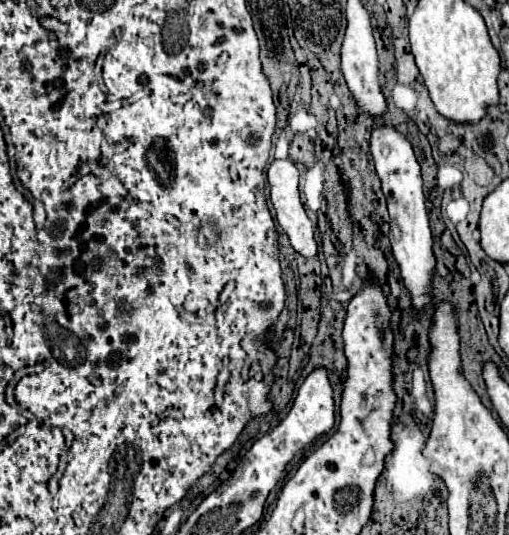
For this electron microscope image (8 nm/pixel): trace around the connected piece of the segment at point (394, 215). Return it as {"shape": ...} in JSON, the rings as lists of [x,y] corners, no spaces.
{"shape":[[[383,125],[371,131],[371,157],[377,169],[377,175],[383,185],[383,195],[387,197],[389,209],[389,239],[393,247],[395,261],[399,263],[403,283],[407,285],[415,309],[423,309],[429,303],[429,285],[435,269],[435,255],[433,255],[433,237],[429,229],[429,217],[425,207],[423,195],[423,181],[421,181],[421,167],[415,159],[413,147],[409,139],[393,125]]]}

